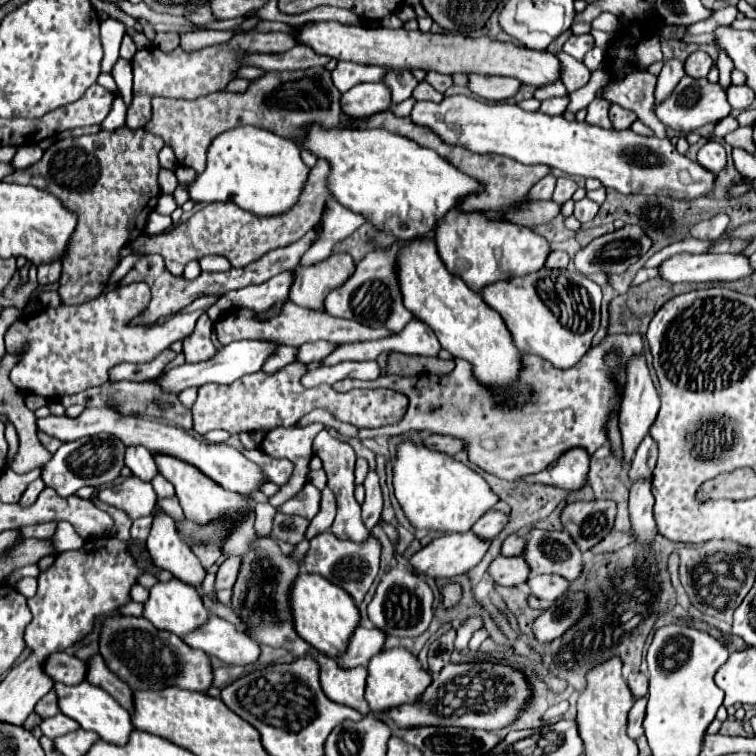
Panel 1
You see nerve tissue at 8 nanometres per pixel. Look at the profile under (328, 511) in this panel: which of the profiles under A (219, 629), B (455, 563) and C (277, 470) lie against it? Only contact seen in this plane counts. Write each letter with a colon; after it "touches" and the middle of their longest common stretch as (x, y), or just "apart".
A: apart
B: apart
C: apart

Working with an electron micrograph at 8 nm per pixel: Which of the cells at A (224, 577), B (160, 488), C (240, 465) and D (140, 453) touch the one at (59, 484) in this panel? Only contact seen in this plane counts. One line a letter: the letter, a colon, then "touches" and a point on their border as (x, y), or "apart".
A: apart
B: apart
C: touches (96, 435)
D: touches (124, 456)

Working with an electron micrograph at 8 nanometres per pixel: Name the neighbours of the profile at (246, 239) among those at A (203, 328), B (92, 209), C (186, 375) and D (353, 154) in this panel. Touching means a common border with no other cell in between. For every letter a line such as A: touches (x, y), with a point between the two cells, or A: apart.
A: apart
B: touches (137, 237)
C: apart
D: touches (328, 175)

